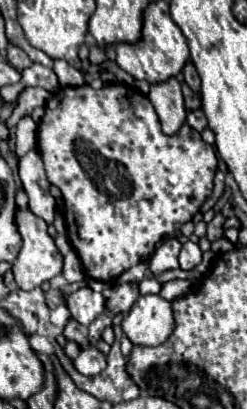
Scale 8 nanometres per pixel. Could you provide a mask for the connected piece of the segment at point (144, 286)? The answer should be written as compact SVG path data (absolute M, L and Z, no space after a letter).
M146 275L142 281L140 281L140 293L158 293L160 291L160 281L152 275Z

